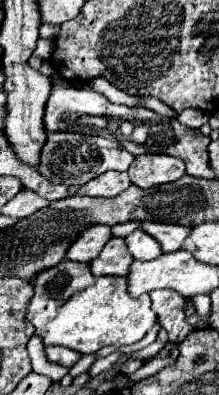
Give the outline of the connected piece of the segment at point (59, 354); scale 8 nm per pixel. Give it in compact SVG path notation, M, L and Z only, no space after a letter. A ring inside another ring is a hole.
M45 347L45 355L51 363L59 363L63 367L73 367L79 361L79 353L73 353L71 349L65 347Z

